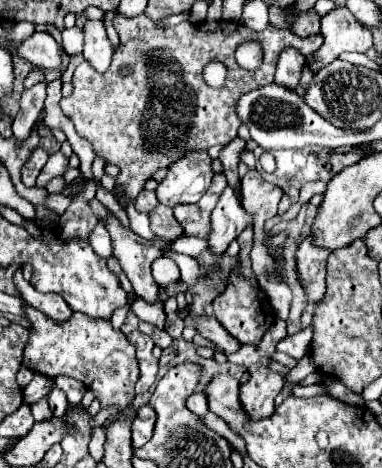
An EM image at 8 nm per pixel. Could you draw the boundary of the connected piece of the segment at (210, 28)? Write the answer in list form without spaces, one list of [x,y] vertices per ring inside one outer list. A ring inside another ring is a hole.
[[[115,16],[113,26],[119,34],[119,50],[113,54],[113,62],[109,66],[109,72],[99,74],[91,68],[91,64],[85,60],[77,66],[75,74],[73,74],[73,94],[61,100],[61,110],[73,120],[75,130],[81,138],[85,138],[87,142],[91,142],[93,150],[97,156],[101,156],[107,164],[115,164],[119,168],[119,176],[115,178],[115,190],[121,192],[123,196],[119,198],[121,208],[127,206],[127,202],[133,202],[137,198],[137,194],[145,188],[145,182],[159,170],[159,168],[167,168],[169,164],[173,164],[173,160],[179,160],[181,156],[185,156],[185,152],[195,152],[195,150],[207,150],[215,144],[229,144],[235,136],[237,130],[241,126],[241,120],[235,118],[235,100],[249,90],[261,88],[265,84],[273,82],[275,76],[275,62],[277,56],[281,54],[281,48],[297,48],[303,56],[319,50],[319,46],[323,44],[323,36],[295,36],[295,32],[291,28],[277,28],[273,24],[267,24],[267,28],[263,32],[255,32],[249,30],[245,24],[241,22],[199,22],[199,24],[191,24],[191,22],[181,22],[179,26],[173,28],[159,28],[155,26],[147,16],[143,18],[123,18],[123,16]],[[243,40],[261,40],[263,42],[263,50],[265,50],[265,58],[263,58],[263,66],[255,72],[243,70],[239,68],[239,64],[235,62],[235,48],[237,44],[241,44]],[[217,58],[221,60],[229,74],[227,80],[223,84],[223,88],[215,90],[205,86],[201,72],[203,66],[211,60]],[[127,66],[131,68],[131,74],[123,76],[121,68]]]

